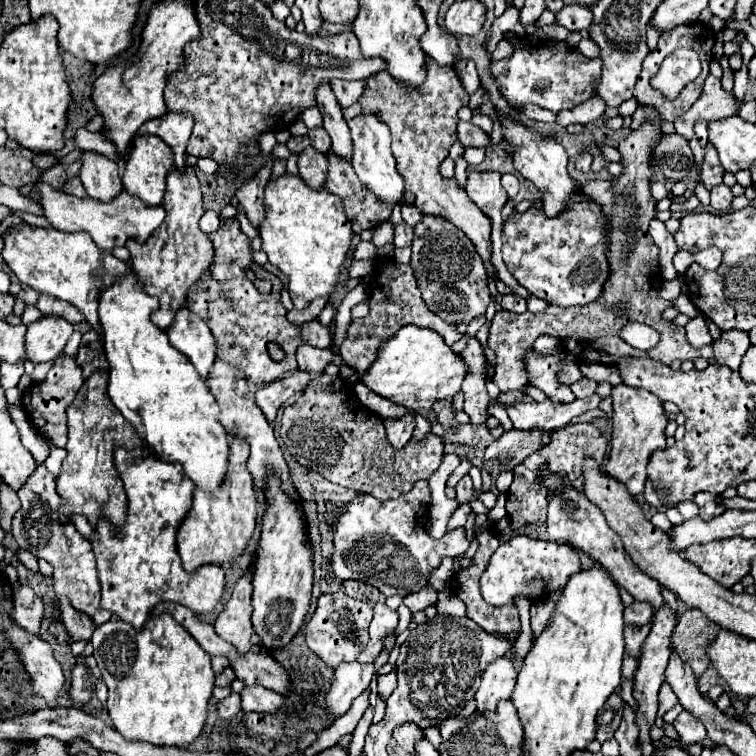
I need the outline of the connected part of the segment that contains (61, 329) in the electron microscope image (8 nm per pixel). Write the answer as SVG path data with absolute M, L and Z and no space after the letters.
M41 316L37 322L27 326L25 334L25 354L31 362L49 362L55 360L69 336L73 334L73 326L63 316Z

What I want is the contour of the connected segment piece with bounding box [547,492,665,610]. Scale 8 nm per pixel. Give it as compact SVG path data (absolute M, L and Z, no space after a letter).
M567 492L567 496L555 496L555 500L551 500L547 534L551 542L575 544L577 548L581 548L589 558L599 562L609 572L609 576L619 586L623 586L635 600L647 600L653 606L653 610L665 602L659 592L659 582L639 570L639 566L631 560L629 552L623 548L619 536L609 528L603 512L595 504L591 504L585 496L579 496L579 492Z

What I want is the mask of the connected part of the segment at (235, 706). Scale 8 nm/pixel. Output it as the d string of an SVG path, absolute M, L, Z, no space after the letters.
M231 692L225 700L221 700L219 704L217 704L217 714L219 714L219 718L233 718L233 716L237 716L241 712L241 708L239 708L239 694L237 692Z

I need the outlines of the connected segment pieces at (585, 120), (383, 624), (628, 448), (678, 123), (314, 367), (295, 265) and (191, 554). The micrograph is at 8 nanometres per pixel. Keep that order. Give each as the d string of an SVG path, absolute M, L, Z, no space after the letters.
M593 96L589 98L587 102L571 108L571 110L561 110L557 116L557 122L561 126L567 126L567 124L589 124L589 122L595 122L603 116L605 112L605 104L603 100L599 100L599 96Z
M375 604L373 620L369 626L369 642L365 644L363 652L359 652L357 662L373 664L383 650L383 640L397 628L397 622L399 618L395 610L391 610L387 604Z
M621 384L613 388L611 396L613 396L613 418L611 418L613 448L611 448L609 462L603 464L601 470L605 476L619 480L631 492L631 496L639 496L647 480L647 464L649 464L651 452L665 446L667 416L665 416L661 400L647 390Z
M707 76L703 86L703 96L683 114L683 118L675 120L675 132L683 134L687 140L693 138L693 126L701 120L719 120L737 114L737 98L721 88L721 82L715 76Z
M309 344L299 346L297 350L297 362L299 368L309 372L311 378L317 378L323 374L323 370L327 368L327 364L331 364L333 354L331 350L319 350L319 348L311 348Z
M285 172L265 186L265 220L259 224L259 236L269 262L287 276L295 308L303 310L311 300L333 294L353 232L339 196L325 188L313 190L301 176Z
M231 436L229 466L221 486L215 492L199 488L193 490L193 506L177 530L177 552L187 572L195 572L201 564L223 564L239 558L253 536L257 500L253 492L253 478L247 472L247 452L247 440L243 436Z

